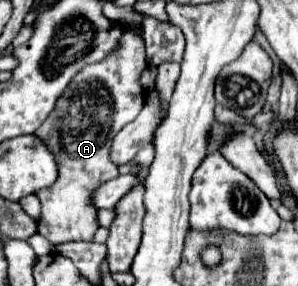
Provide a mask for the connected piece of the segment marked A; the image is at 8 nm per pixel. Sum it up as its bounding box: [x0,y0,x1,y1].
[34,30,148,246]

